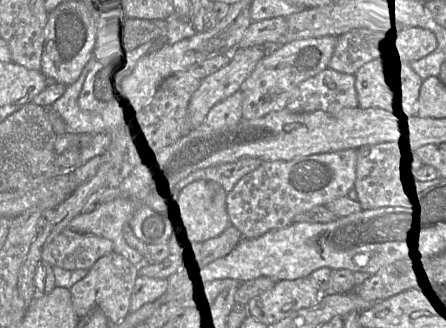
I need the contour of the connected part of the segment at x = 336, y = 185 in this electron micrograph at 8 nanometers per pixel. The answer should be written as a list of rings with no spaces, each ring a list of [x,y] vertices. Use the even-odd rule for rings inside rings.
[[[345,149],[330,153],[297,157],[290,161],[263,162],[253,172],[244,176],[226,197],[226,209],[230,222],[243,238],[256,238],[266,232],[292,224],[296,215],[315,206],[325,206],[328,202],[347,197],[354,188],[357,150]]]

